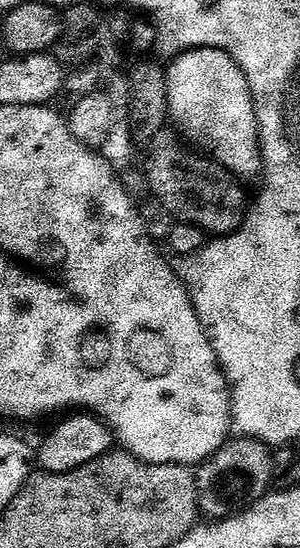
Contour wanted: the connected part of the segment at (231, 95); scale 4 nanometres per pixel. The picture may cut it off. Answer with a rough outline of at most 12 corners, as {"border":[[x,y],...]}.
{"border":[[233,57],[168,63],[180,137],[242,183],[260,179],[257,113]]}

